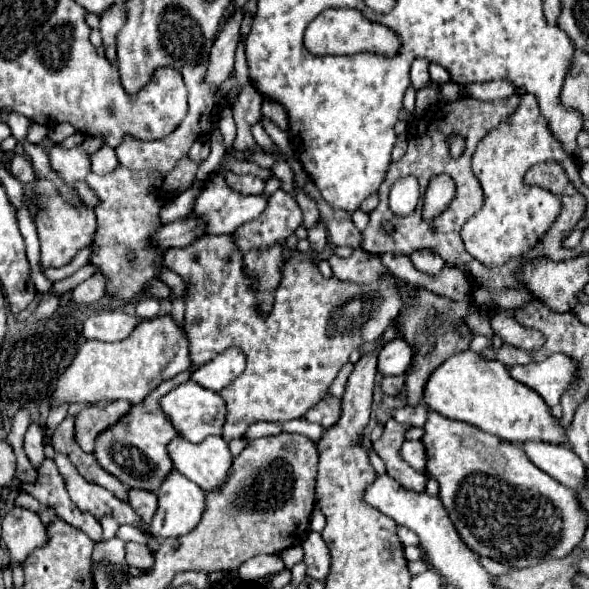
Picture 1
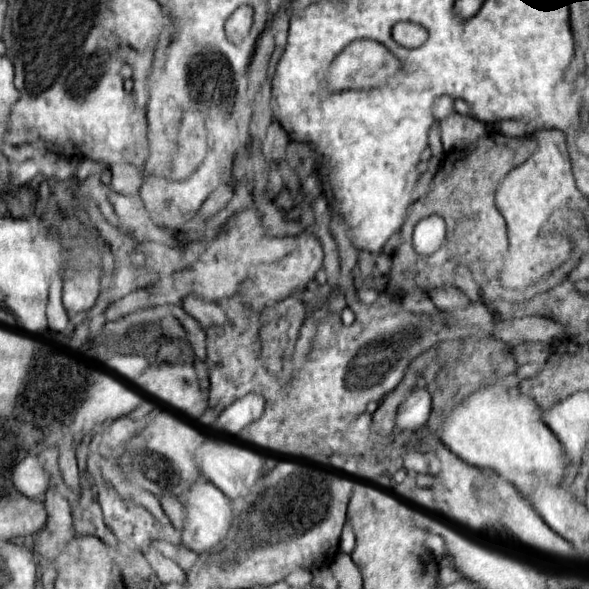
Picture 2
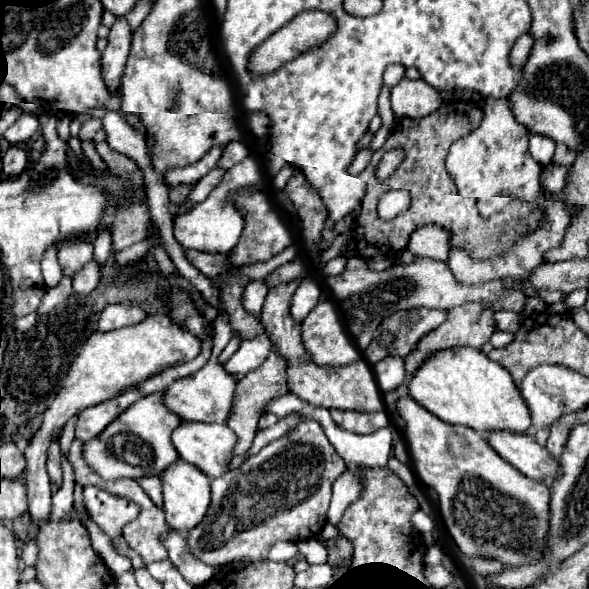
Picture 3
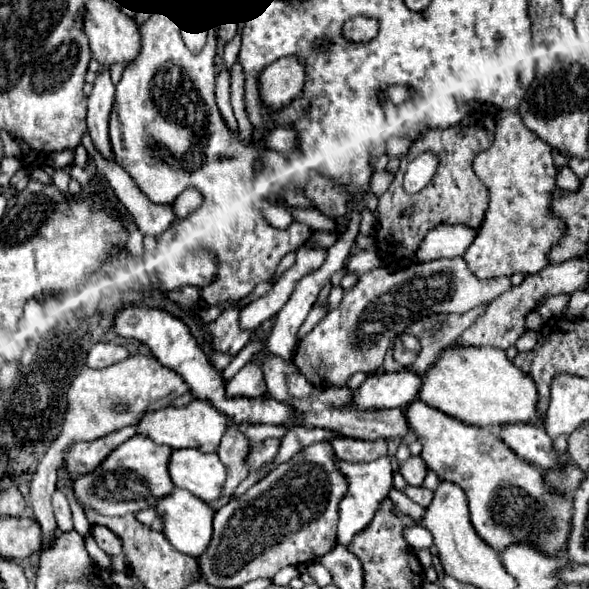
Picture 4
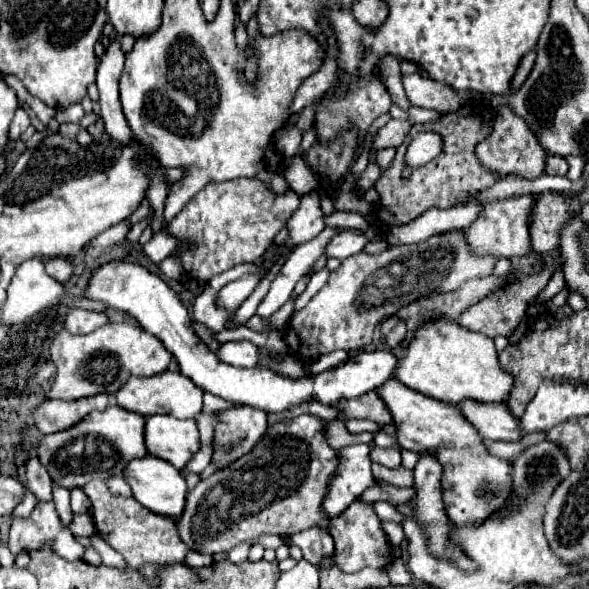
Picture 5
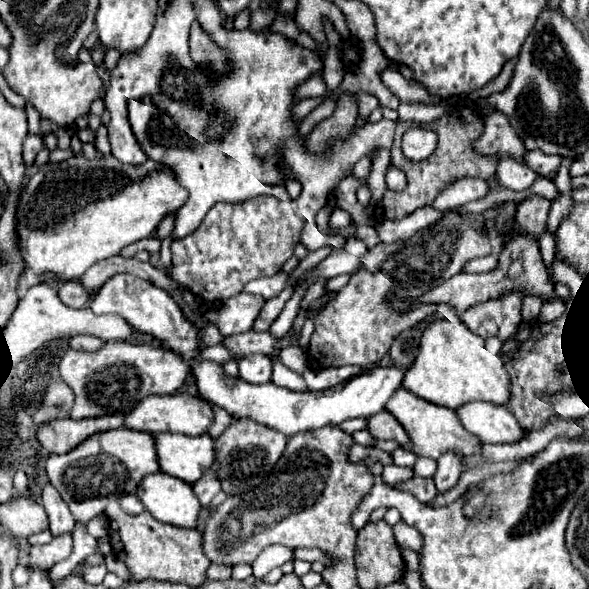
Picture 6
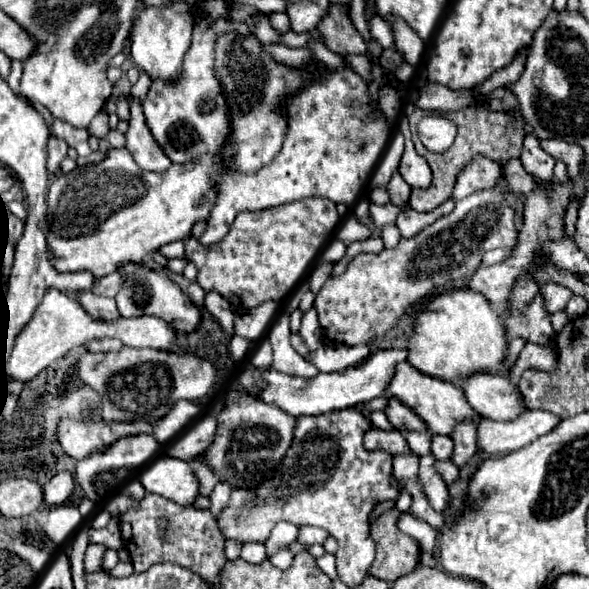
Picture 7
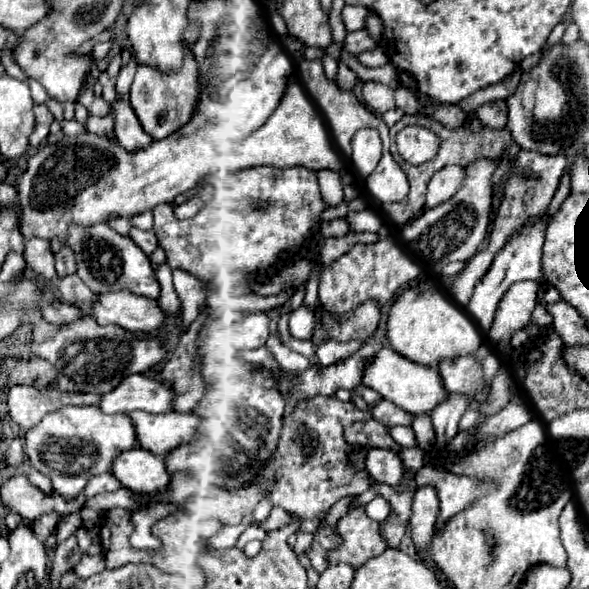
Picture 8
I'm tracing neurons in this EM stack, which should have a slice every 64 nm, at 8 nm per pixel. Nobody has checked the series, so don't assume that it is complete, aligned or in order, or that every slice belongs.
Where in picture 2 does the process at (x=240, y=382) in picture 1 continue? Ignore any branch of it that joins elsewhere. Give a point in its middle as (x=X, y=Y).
(x=362, y=364)

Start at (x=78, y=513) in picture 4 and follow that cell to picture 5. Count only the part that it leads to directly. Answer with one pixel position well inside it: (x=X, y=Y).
(x=61, y=497)

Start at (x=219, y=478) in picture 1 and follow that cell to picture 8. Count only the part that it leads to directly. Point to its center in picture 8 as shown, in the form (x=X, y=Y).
(x=161, y=434)

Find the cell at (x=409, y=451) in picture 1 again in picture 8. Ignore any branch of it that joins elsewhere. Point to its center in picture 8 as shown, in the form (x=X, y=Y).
(x=383, y=463)

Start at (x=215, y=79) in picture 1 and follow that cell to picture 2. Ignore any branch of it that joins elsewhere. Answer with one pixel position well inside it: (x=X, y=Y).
(x=263, y=55)

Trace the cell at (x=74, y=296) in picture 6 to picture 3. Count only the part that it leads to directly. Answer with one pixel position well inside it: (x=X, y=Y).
(x=73, y=254)

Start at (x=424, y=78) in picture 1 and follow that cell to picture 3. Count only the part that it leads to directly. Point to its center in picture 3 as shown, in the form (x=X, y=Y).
(x=396, y=73)

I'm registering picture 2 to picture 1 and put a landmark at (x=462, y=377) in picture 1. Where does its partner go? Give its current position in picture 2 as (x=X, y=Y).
(x=484, y=421)

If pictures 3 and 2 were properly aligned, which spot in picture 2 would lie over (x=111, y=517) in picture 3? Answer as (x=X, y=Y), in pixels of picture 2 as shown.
(x=129, y=533)

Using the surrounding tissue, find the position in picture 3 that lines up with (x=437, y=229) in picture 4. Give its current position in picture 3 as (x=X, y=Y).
(x=421, y=222)

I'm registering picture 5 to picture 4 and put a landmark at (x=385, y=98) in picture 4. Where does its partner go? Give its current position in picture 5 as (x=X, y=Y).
(x=396, y=75)

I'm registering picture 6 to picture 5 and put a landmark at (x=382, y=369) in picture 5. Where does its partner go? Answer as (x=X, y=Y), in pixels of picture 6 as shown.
(x=397, y=383)

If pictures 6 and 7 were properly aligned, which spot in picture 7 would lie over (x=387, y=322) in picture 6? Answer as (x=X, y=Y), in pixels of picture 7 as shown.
(x=393, y=303)

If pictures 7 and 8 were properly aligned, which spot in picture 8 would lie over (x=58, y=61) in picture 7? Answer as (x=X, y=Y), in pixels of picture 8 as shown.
(x=49, y=32)

